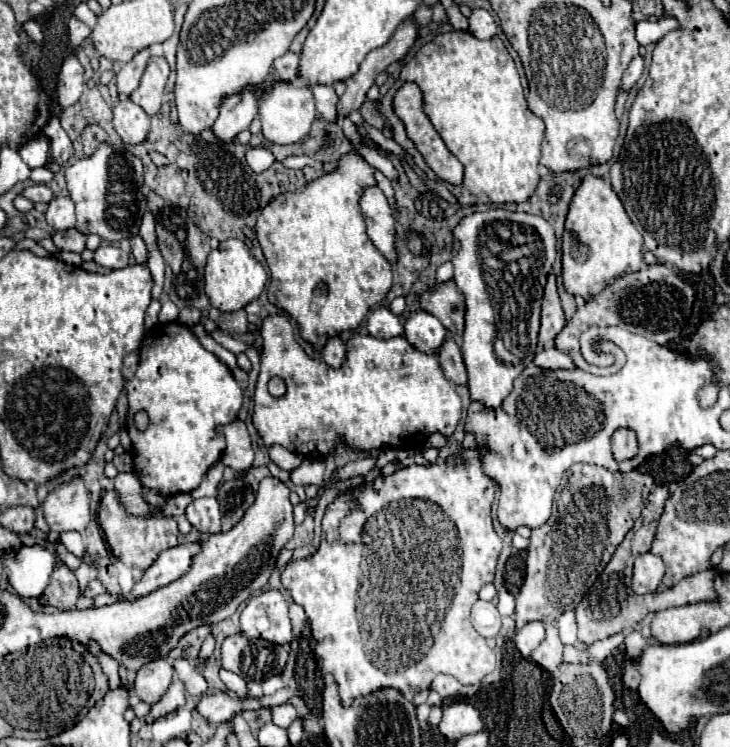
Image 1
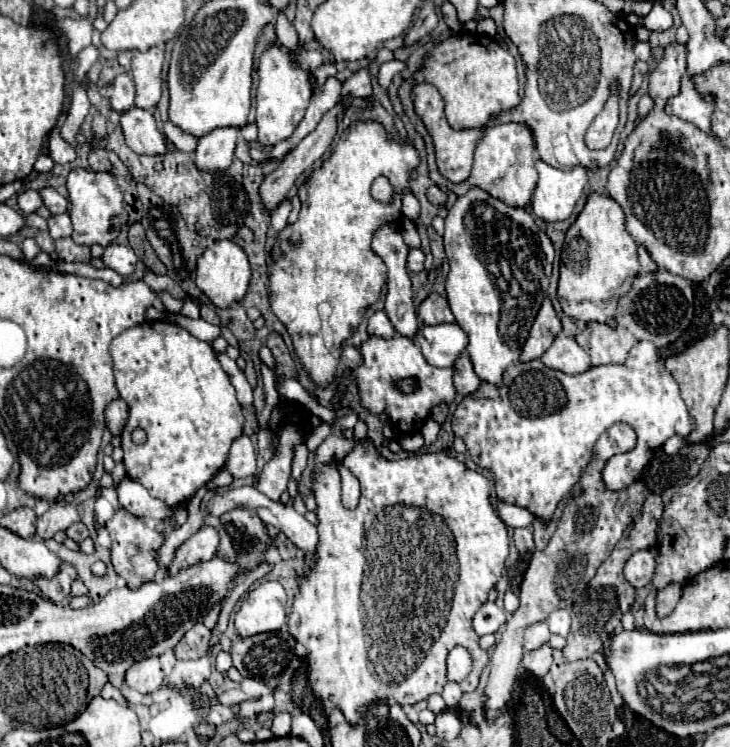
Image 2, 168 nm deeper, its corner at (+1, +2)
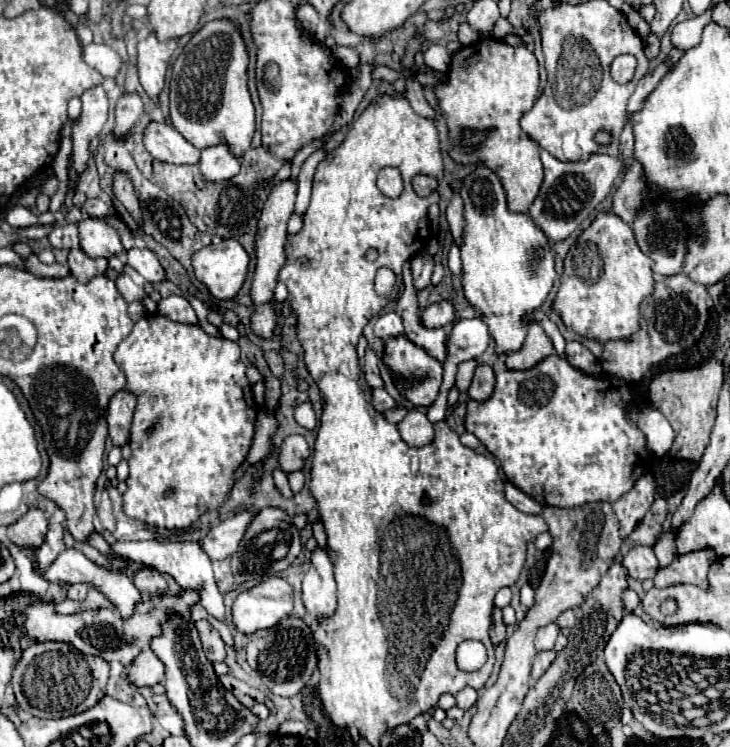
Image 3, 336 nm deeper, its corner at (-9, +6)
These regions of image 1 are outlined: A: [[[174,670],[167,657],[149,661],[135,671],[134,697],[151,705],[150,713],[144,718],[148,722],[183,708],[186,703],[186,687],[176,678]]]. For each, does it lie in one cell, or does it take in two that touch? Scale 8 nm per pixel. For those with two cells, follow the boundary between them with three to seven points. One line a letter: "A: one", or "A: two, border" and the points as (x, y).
A: two, border (175, 676), (161, 696), (151, 705)

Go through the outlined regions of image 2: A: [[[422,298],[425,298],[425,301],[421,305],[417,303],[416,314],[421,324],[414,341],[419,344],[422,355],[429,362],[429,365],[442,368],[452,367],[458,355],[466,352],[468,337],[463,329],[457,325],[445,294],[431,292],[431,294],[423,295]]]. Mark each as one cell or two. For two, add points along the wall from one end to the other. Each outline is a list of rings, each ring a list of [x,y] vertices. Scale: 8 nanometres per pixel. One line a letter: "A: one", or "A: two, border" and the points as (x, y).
A: two, border (455, 322), (439, 324), (421, 323)

